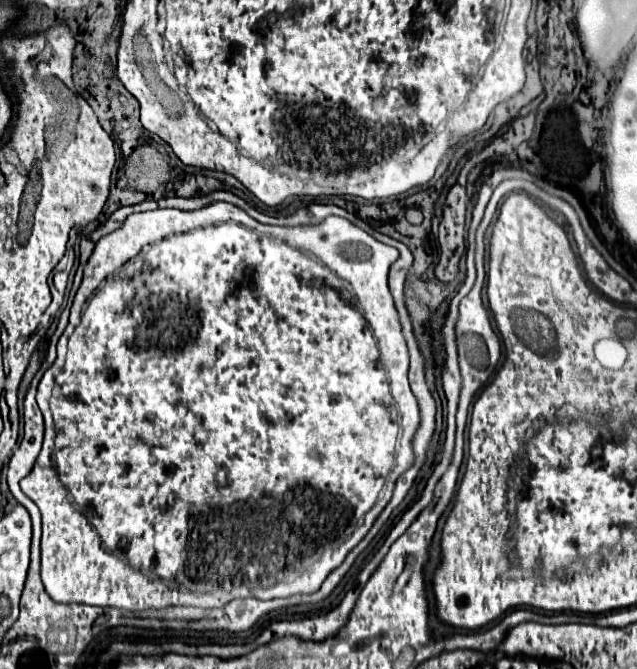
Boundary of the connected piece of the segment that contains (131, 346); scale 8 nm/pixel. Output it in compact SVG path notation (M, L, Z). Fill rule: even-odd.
M213 203L213 205L207 205L207 207L203 207L203 209L201 209L201 211L191 211L191 213L185 213L185 211L179 211L179 209L155 209L155 211L147 211L147 213L135 213L135 215L131 215L131 217L127 217L127 221L125 221L125 223L123 223L123 227L121 227L121 229L117 229L117 231L113 231L113 233L111 233L111 235L105 235L105 237L101 237L101 239L99 239L99 241L97 241L97 245L95 245L95 249L93 249L93 255L91 255L91 259L89 259L89 263L87 263L87 267L85 267L85 273L83 273L83 283L81 283L81 287L79 287L79 291L77 291L77 295L75 295L75 299L73 299L73 305L71 305L71 317L69 317L69 322L68 322L68 325L67 325L67 327L66 327L66 329L65 329L65 330L64 330L64 332L63 332L63 334L62 334L62 336L61 336L61 337L60 337L60 338L59 338L59 341L58 341L58 343L57 343L57 357L56 357L56 360L55 360L55 362L54 362L54 363L53 363L53 365L52 365L52 366L51 366L51 367L50 367L50 368L49 368L49 369L48 369L48 370L47 370L47 371L46 371L46 372L45 372L45 373L44 373L44 375L43 375L43 377L42 377L42 379L41 379L41 381L40 381L40 382L39 382L39 385L38 385L38 389L37 389L37 394L36 394L36 401L37 401L37 404L38 404L38 406L39 406L39 408L40 408L40 410L41 410L41 412L42 412L42 414L43 414L43 418L44 418L44 428L45 428L45 431L44 431L44 439L43 439L43 444L42 444L42 449L41 449L41 453L39 453L39 455L38 455L38 457L37 457L37 461L35 461L35 465L33 465L33 469L31 469L31 473L29 473L29 475L27 475L27 477L23 477L23 479L21 479L21 489L23 489L23 493L25 493L25 495L27 495L27 497L29 497L29 499L31 499L31 501L33 501L33 503L35 503L35 505L37 505L37 507L39 507L39 509L41 509L41 515L43 515L43 537L41 537L41 579L43 579L43 585L45 585L45 589L47 589L47 593L49 593L49 595L51 595L51 599L55 599L55 601L59 601L59 603L85 603L85 605L99 605L99 607L121 607L121 609L129 609L129 611L143 611L143 609L149 609L149 607L155 607L155 609L163 609L163 607L169 607L169 605L193 605L193 607L205 607L205 609L207 609L207 607L223 607L223 605L225 605L225 603L227 603L227 601L231 601L231 599L235 599L235 597L257 597L257 599L275 599L275 597L289 597L289 595L295 595L295 593L311 593L311 591L317 591L317 589L319 589L319 585L322 585L322 583L323 583L323 582L324 582L324 579L326 579L326 577L327 577L327 576L328 576L328 575L329 575L329 573L331 573L331 571L333 571L333 570L334 570L334 569L336 569L336 568L337 568L337 567L339 567L339 565L341 565L341 563L342 563L342 562L343 562L343 559L345 559L345 555L347 555L347 553L349 553L349 551L351 551L351 549L353 549L353 547L355 547L355 545L357 545L357 543L359 543L359 541L361 541L361 539L363 539L363 537L365 537L365 533L367 533L367 531L369 531L369 530L370 530L370 529L371 529L371 525L373 525L373 521L375 521L375 519L377 519L377 515L379 515L379 513L381 513L381 511L383 511L383 507L385 507L385 505L387 505L387 503L389 503L389 499L391 499L391 493L393 493L393 487L395 487L395 481L397 481L397 477L399 477L399 475L401 475L401 473L403 473L403 471L405 471L405 469L407 469L407 467L409 467L409 465L411 465L411 461L413 461L413 449L411 449L411 437L413 437L413 435L415 435L415 429L417 429L417 425L419 425L419 405L417 405L417 401L415 401L415 395L413 395L413 393L411 393L411 389L409 389L409 381L407 381L407 369L409 369L409 357L407 357L407 345L405 345L405 341L403 341L403 335L401 335L401 325L399 325L399 317L397 317L397 313L395 313L395 305L393 305L393 297L391 297L391 293L389 293L389 287L387 287L387 273L389 273L389 267L391 267L391 263L393 263L393 261L395 261L395 259L397 259L397 251L395 251L395 249L393 249L393 247L389 247L389 245L383 245L383 243L379 243L379 241L377 241L377 239L373 239L373 237L371 237L371 235L369 235L369 233L365 233L365 231L363 231L363 229L359 229L359 227L355 227L355 225L351 225L351 223L349 223L349 221L347 221L347 219L341 219L341 217L327 217L327 219L325 219L325 221L323 221L323 223L321 223L321 225L307 225L307 227L273 227L273 225L263 225L263 223L259 223L259 221L257 221L257 220L255 220L255 219L253 219L253 217L251 217L251 215L247 215L247 213L245 213L245 211L243 211L243 209L239 209L239 207L235 207L235 205L229 205L229 203ZM95 289L97 289L97 293L95 293L95 295L93 295L93 299L91 299L91 301L89 301L89 305L87 305L87 309L85 309L85 313L83 313L83 315L81 315L81 309L83 309L83 305L85 305L85 301L87 301L87 299L89 299L89 295L91 295L91 293L93 293L93 291L95 291ZM53 441L55 441L55 465L57 465L57 471L59 471L59 475L57 475L57 471L55 471L55 465L53 465ZM63 485L65 485L65 487L67 487L67 489L69 489L69 493L71 493L71 497L73 497L73 501L75 501L75 507L77 507L77 509L79 509L79 511L77 511L77 509L75 509L75 507L73 507L73 505L71 505L71 501L69 501L69 493L67 493L67 489L65 489L65 487L63 487Z

